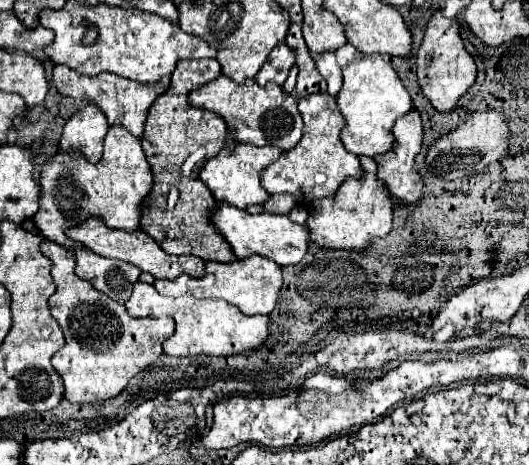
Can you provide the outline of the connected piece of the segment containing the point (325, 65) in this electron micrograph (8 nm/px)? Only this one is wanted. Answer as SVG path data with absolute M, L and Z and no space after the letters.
M325 52L325 54L319 54L319 56L313 56L313 60L315 60L315 68L321 72L321 76L329 84L329 90L327 92L331 96L337 96L343 78L341 78L341 68L339 68L335 56L331 52Z

